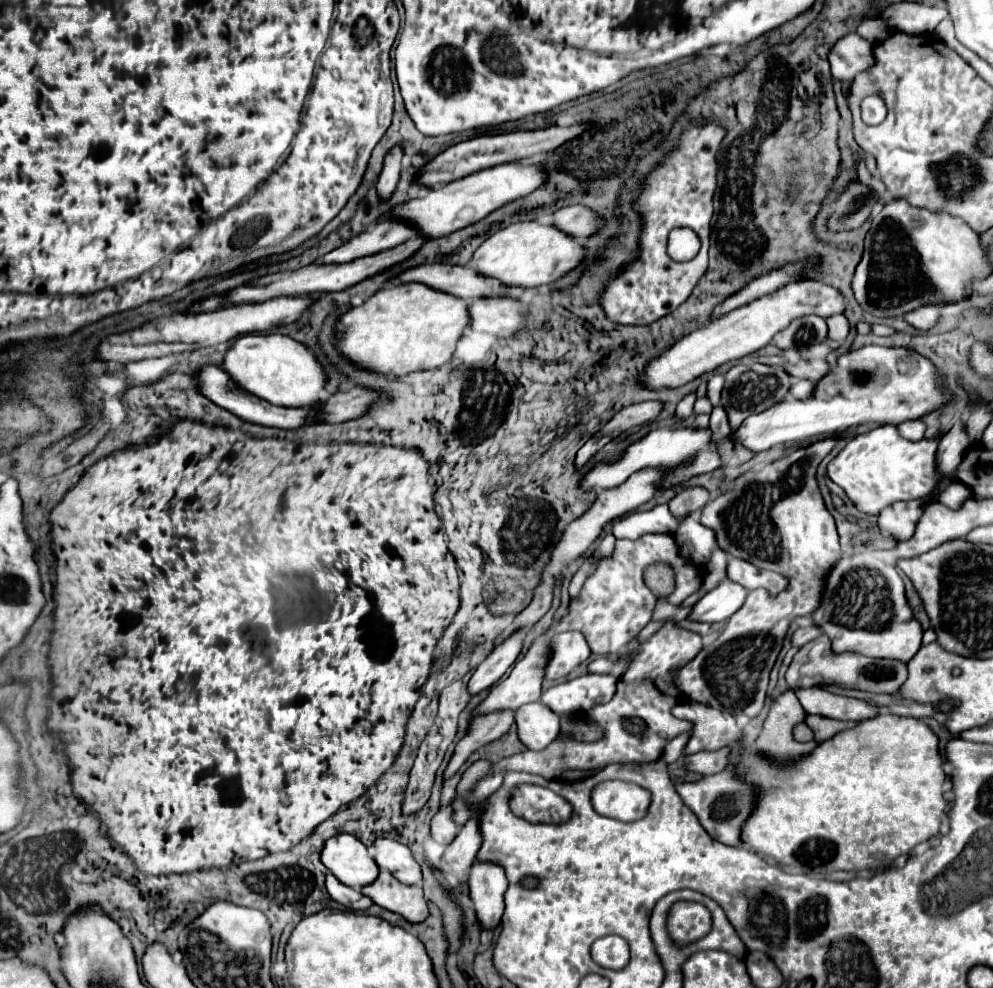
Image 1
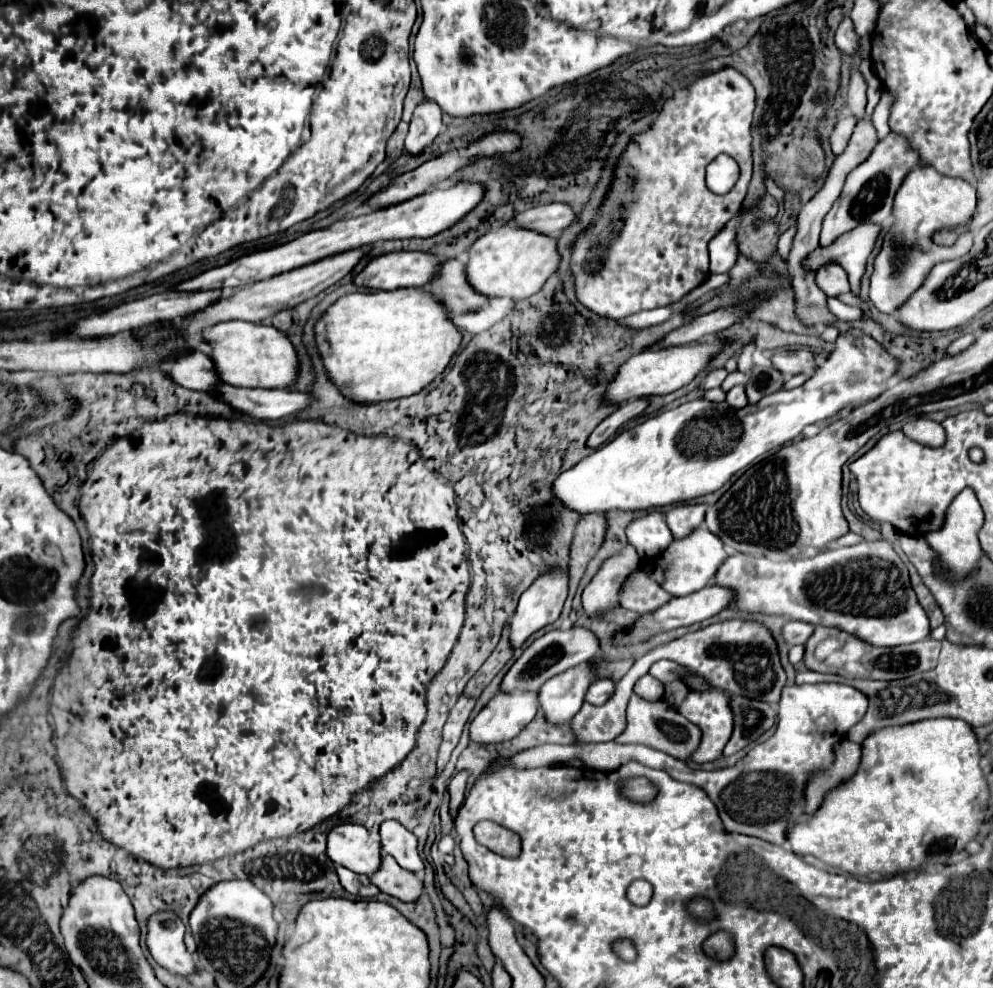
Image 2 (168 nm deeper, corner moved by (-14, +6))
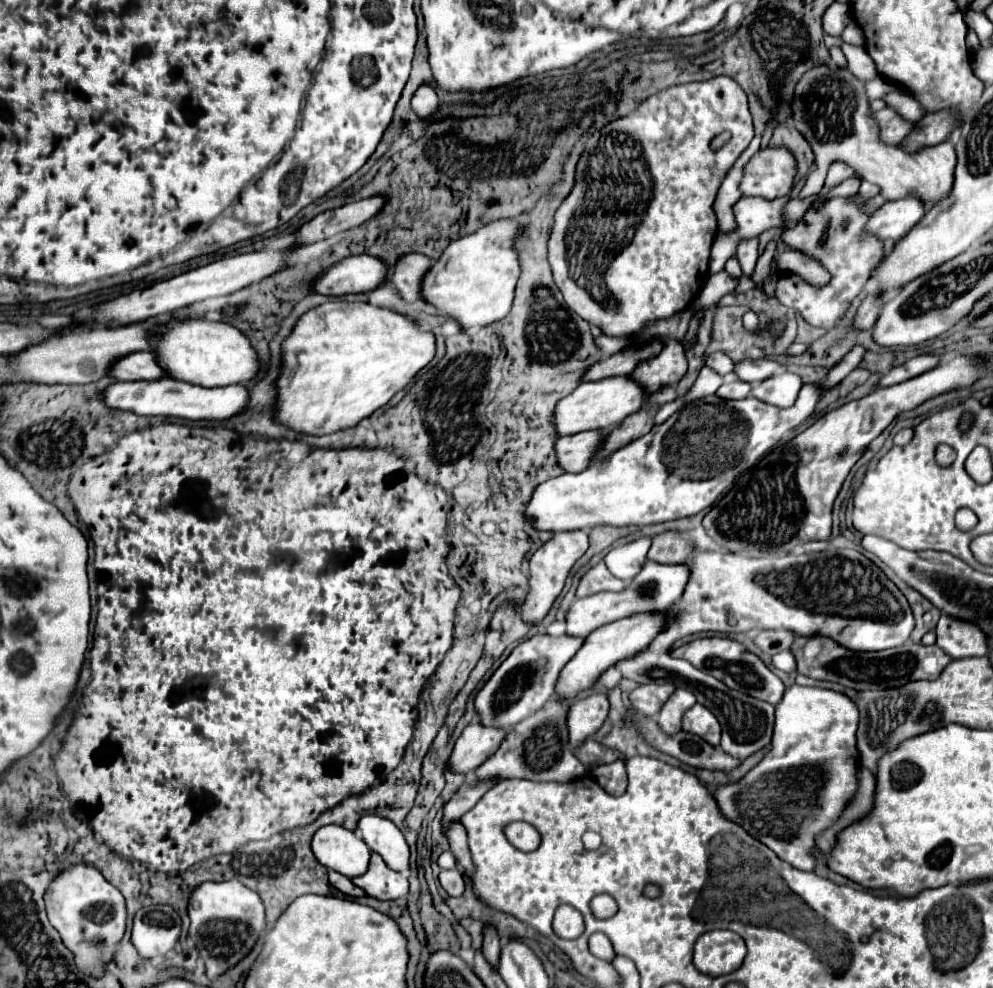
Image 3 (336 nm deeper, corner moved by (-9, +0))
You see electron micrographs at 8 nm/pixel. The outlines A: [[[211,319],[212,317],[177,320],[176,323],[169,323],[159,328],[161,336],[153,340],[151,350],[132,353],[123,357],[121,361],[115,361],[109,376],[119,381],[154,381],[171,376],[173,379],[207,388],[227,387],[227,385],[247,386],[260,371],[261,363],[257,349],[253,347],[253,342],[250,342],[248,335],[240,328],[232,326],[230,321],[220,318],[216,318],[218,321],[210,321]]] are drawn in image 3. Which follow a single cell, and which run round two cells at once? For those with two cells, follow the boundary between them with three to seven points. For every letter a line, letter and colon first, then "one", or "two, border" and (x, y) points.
A: two, border (152, 348), (158, 356), (159, 363), (168, 375)

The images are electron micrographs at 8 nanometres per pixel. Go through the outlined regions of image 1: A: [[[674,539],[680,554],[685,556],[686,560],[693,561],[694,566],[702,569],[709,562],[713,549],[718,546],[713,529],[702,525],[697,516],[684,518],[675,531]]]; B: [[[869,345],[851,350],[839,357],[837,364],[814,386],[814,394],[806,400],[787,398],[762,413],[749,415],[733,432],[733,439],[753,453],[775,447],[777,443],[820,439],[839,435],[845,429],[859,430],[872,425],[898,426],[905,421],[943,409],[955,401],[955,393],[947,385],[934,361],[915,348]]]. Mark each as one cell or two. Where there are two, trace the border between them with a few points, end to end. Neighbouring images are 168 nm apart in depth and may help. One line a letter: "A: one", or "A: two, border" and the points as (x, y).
A: one
B: one

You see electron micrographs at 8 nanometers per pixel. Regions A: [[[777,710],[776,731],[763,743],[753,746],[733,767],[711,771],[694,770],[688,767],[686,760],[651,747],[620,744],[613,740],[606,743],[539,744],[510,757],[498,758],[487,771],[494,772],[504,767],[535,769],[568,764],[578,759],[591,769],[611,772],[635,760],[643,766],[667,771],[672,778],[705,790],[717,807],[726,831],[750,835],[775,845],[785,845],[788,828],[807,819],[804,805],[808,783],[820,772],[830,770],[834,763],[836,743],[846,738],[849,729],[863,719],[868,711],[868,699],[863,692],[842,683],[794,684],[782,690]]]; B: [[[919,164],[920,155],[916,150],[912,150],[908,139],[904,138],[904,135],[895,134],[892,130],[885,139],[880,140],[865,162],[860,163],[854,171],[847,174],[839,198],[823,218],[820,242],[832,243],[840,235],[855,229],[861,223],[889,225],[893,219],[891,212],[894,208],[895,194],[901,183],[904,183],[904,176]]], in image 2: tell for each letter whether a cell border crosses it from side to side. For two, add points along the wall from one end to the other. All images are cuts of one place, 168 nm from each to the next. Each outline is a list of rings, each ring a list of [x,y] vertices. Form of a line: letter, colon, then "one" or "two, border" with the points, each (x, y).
A: one
B: one

